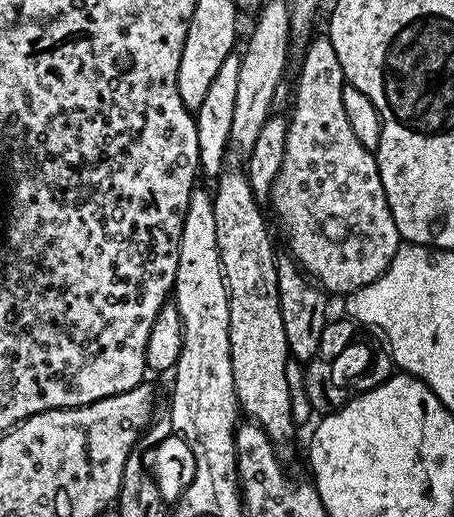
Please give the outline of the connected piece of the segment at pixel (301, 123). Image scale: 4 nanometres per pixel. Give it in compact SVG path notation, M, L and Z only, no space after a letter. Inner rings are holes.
M328 36L314 37L308 46L304 47L305 59L301 62L301 76L295 81L295 97L291 102L291 111L288 115L289 131L287 132L287 144L285 145L285 155L283 156L283 168L279 176L273 182L273 193L271 195L271 207L277 213L277 218L281 221L281 226L285 229L285 238L289 241L288 253L292 255L298 266L311 276L312 281L320 286L322 290L333 294L352 295L354 292L364 290L367 284L371 284L385 271L391 264L395 256L397 247L401 245L403 239L400 232L395 228L395 220L391 216L391 208L385 199L383 192L383 180L379 180L379 168L377 167L377 155L372 149L369 150L361 143L359 135L353 131L353 122L349 119L349 110L345 107L345 90L347 83L345 73L339 64L339 56L335 56L335 48L331 48L331 40Z

